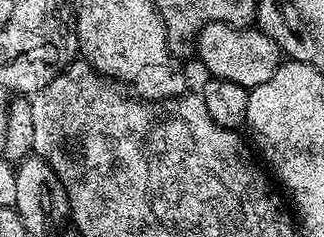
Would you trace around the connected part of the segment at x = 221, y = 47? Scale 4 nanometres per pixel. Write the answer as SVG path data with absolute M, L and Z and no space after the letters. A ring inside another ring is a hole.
M207 23L195 37L194 54L199 55L208 76L233 81L248 89L269 81L281 62L277 44L265 32L251 25Z

